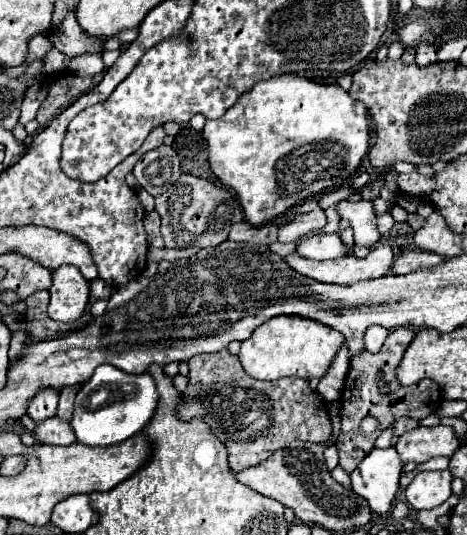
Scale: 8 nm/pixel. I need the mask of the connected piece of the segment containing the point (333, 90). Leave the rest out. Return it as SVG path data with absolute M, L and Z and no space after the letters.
M274 76L256 84L222 118L204 126L212 174L240 198L244 218L258 226L284 214L312 194L342 186L358 170L370 144L368 112L340 86L322 86L300 76Z

